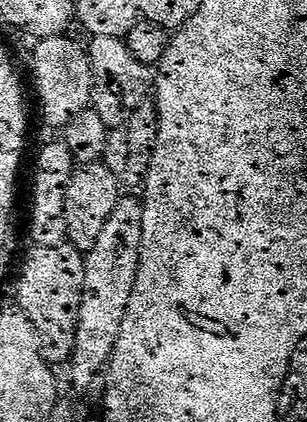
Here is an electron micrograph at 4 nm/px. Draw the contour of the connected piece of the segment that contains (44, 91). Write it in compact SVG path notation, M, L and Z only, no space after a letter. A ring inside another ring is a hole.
M67 35L62 36L51 36L50 38L46 38L45 40L36 40L34 46L36 49L32 52L32 76L36 79L36 96L40 99L40 112L44 115L44 120L49 124L50 127L56 128L56 130L63 130L70 121L74 118L78 118L78 114L82 114L88 109L88 107L92 104L92 63L88 60L88 53L85 51L83 47L80 48L75 44L74 41L68 40L69 37Z

